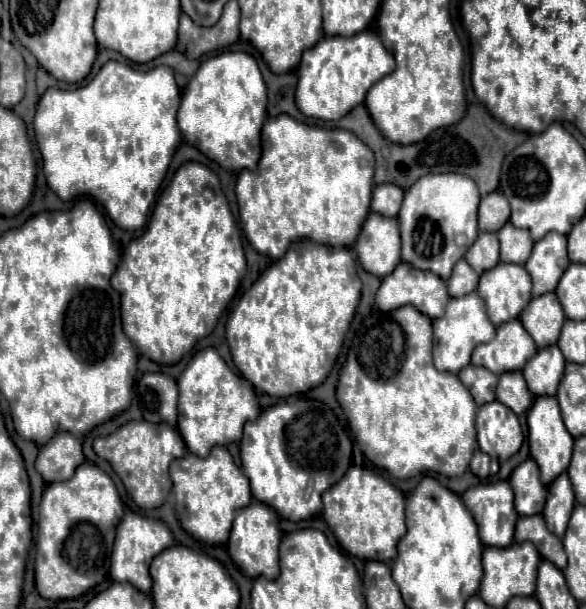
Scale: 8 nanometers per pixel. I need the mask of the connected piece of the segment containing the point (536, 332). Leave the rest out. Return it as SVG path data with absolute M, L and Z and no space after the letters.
M555 293L533 297L527 309L523 309L521 313L521 323L527 329L527 333L533 337L539 349L557 343L563 321L565 321L565 315Z

